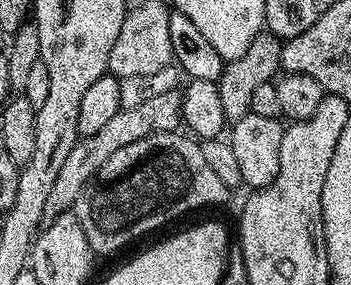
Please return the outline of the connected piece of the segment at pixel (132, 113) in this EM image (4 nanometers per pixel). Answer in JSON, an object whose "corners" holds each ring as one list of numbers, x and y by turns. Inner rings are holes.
{"corners":[[164,91,155,97,147,97,139,105,122,107,99,129,99,133,91,133,78,138,77,143,67,153,63,166,55,177,55,185,51,188,51,193,47,196,47,205,45,206,45,219,51,220,56,215,62,215,65,211,72,208,73,203,79,197,79,193,99,173,99,169,107,161,107,157,114,155,119,149,127,145,135,145,143,137,158,135,164,131,177,131,182,126,181,121,181,91]]}

